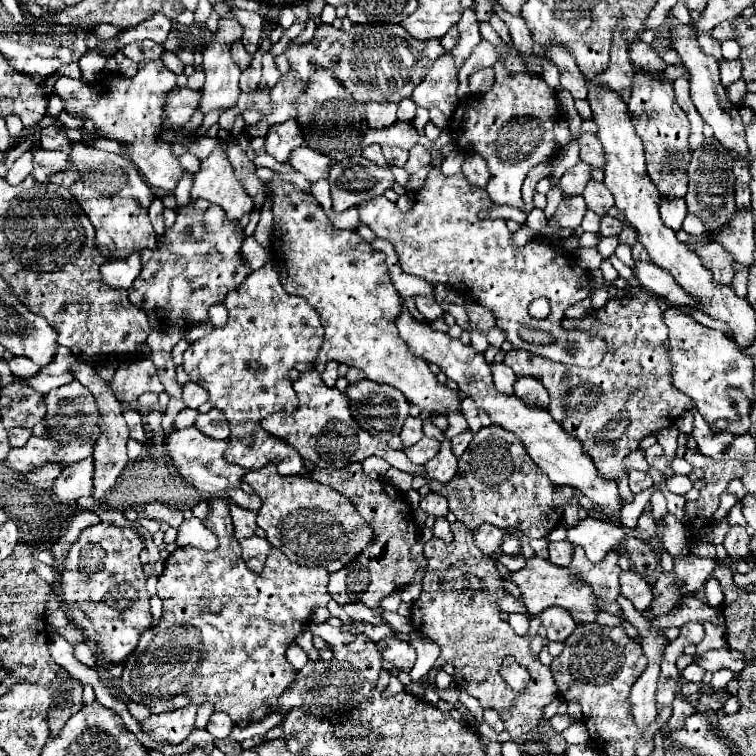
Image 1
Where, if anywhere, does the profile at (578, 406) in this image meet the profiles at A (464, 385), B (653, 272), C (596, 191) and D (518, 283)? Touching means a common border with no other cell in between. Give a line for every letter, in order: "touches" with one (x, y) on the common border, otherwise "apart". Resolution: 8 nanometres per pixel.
A: touches (581, 443)
B: touches (648, 291)
C: apart
D: touches (533, 352)

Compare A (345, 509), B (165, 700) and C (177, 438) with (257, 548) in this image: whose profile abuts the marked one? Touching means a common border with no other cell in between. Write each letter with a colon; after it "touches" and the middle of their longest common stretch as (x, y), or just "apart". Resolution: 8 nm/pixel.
A: touches (269, 542)
B: touches (247, 565)
C: apart

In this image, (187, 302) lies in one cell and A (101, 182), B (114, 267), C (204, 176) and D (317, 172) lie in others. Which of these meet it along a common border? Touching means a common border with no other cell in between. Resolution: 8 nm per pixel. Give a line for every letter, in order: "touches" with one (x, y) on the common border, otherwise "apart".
A: touches (150, 248)
B: touches (140, 270)
C: touches (217, 205)
D: apart

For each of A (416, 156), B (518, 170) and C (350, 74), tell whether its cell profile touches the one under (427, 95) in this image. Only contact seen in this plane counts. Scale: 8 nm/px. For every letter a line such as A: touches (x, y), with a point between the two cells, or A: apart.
A: apart
B: touches (455, 108)
C: touches (426, 72)

